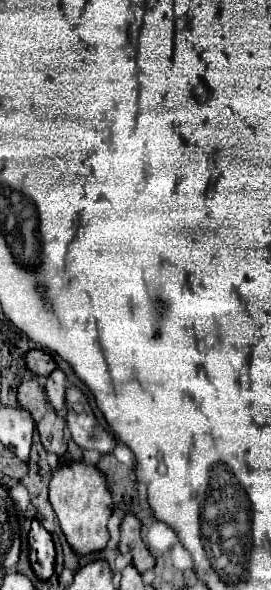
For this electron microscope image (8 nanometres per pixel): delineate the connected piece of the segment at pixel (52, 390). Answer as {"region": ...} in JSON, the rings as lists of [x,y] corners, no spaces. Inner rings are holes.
{"region":[[[54,370],[46,378],[44,388],[46,388],[48,400],[56,408],[56,412],[60,416],[66,416],[66,374],[62,370]]]}

